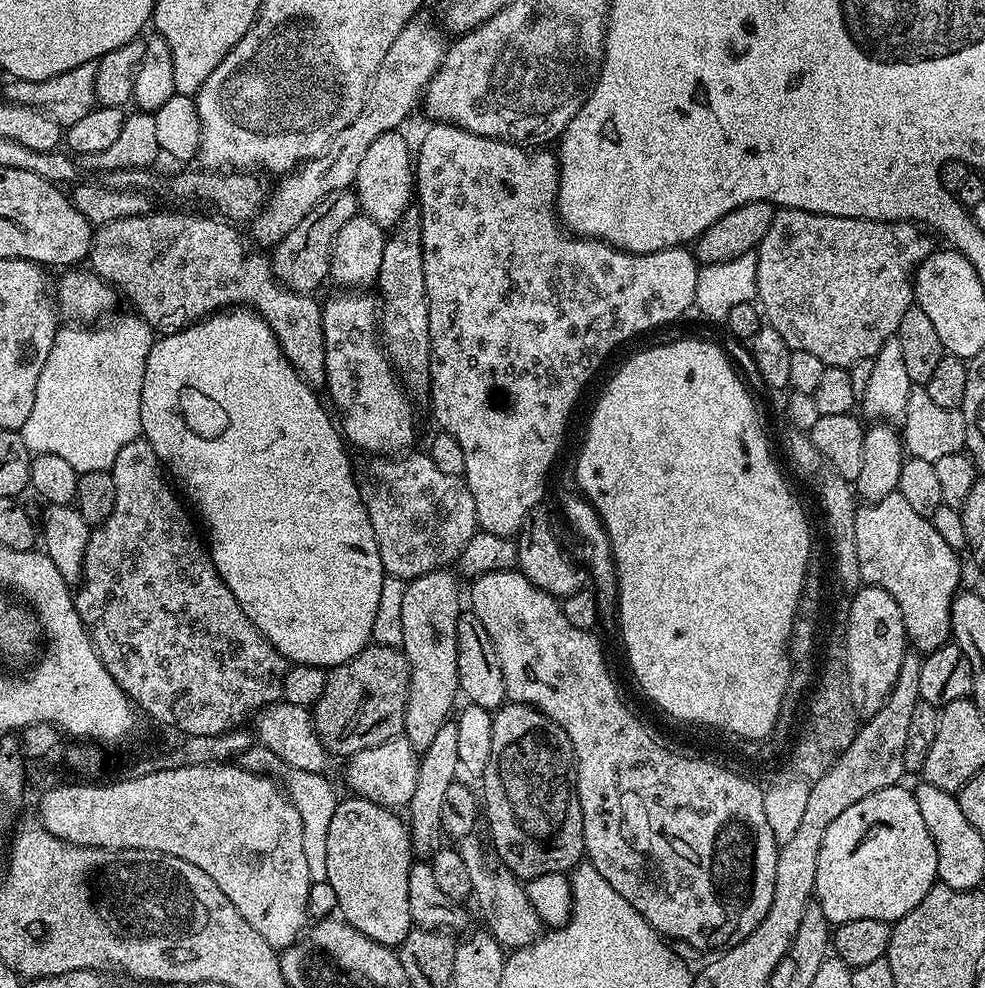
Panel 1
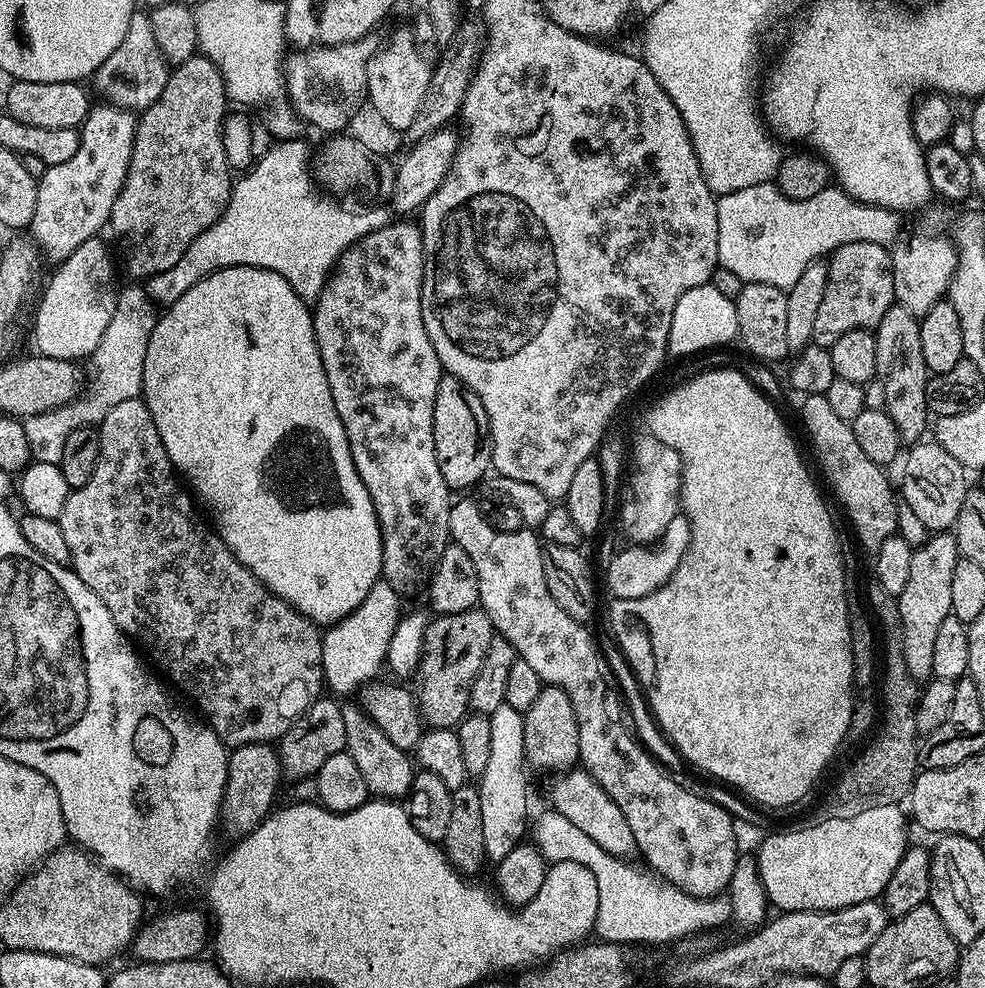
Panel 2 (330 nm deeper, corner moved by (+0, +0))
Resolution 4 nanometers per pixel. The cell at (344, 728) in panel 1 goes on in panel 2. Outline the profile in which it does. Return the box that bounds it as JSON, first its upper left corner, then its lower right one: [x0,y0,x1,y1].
[414,610,494,728]

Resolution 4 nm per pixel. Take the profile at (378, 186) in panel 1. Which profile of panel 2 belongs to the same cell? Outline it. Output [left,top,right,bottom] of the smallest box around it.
[366,27,433,134]

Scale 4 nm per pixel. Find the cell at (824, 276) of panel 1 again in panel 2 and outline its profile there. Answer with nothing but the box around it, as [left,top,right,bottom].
[812,242,896,349]

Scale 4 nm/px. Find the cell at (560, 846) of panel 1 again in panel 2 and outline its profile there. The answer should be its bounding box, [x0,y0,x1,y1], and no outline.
[523,684,578,774]

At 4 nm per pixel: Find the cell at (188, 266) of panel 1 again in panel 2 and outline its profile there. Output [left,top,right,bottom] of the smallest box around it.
[110,54,234,278]

